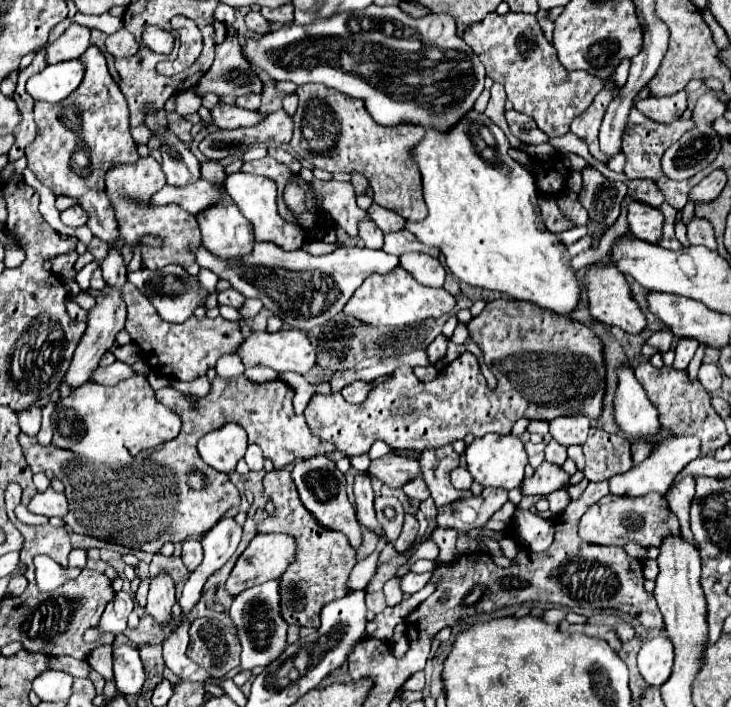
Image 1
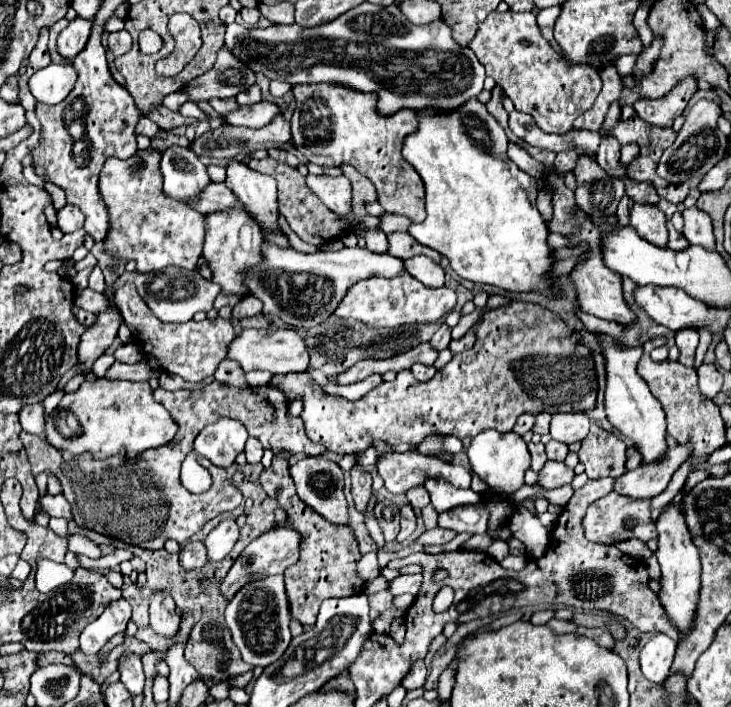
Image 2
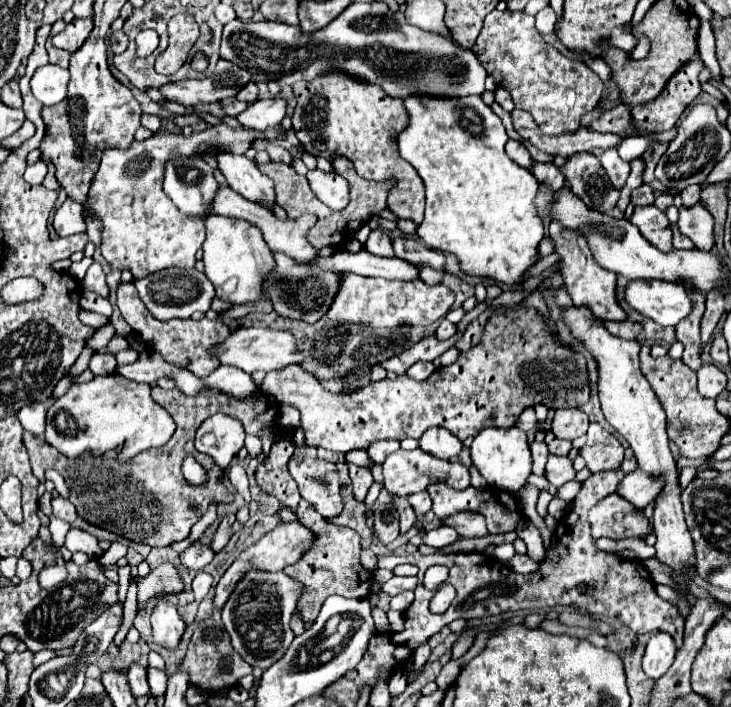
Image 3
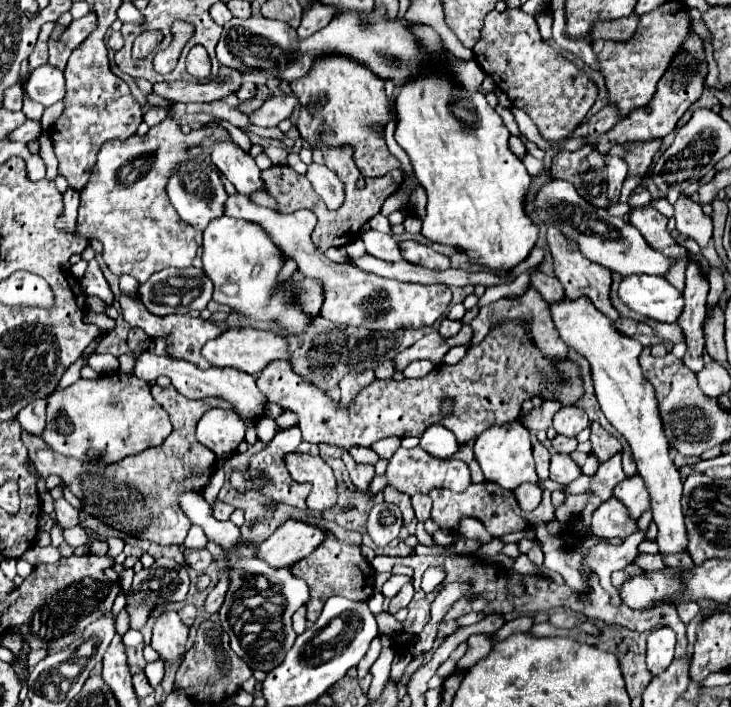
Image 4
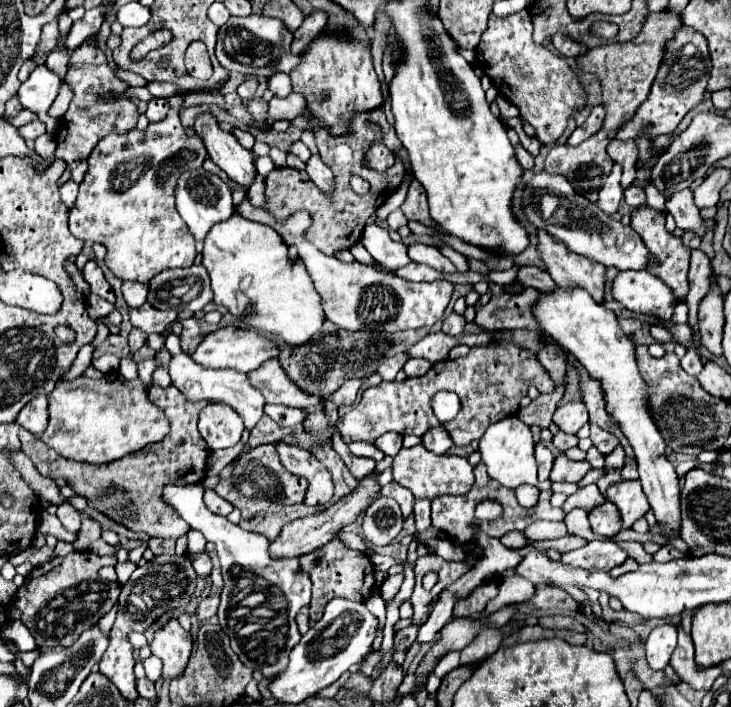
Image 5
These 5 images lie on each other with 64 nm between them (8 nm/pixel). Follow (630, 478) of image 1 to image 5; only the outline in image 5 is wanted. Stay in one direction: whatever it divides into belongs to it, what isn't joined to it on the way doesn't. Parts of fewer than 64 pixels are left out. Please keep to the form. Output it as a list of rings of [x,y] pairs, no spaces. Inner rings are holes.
[[[622,480],[618,484],[612,484],[606,490],[606,500],[618,508],[618,512],[622,516],[622,528],[624,530],[628,530],[650,508],[638,480],[632,480],[632,482]]]

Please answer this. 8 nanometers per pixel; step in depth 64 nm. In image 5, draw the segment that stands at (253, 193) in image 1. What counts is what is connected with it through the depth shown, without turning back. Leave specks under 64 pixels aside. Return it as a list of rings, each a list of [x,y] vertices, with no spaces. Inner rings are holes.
[[[210,112],[198,114],[194,120],[194,132],[204,142],[212,162],[216,166],[220,166],[230,176],[230,180],[234,180],[242,186],[252,184],[252,180],[256,176],[256,172],[254,172],[256,168],[252,164],[250,152],[230,132],[224,132],[220,128],[214,114],[210,114]]]

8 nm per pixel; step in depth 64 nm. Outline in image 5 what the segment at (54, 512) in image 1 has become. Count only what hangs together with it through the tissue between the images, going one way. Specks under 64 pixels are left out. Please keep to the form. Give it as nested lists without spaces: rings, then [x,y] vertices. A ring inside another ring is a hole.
[[[70,504],[58,506],[56,516],[60,518],[60,522],[62,522],[62,526],[66,530],[70,530],[70,532],[78,532],[80,530],[80,516],[78,516],[78,512],[76,512],[74,506],[70,506]]]

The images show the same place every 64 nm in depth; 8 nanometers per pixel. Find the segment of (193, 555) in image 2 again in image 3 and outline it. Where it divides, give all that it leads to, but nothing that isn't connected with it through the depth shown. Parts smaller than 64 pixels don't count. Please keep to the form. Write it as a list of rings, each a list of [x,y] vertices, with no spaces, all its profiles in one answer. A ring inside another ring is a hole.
[[[194,544],[194,546],[190,546],[188,550],[184,550],[180,554],[182,564],[186,568],[190,568],[190,570],[206,568],[212,562],[212,558],[214,558],[214,552],[208,546],[204,546],[204,544]]]

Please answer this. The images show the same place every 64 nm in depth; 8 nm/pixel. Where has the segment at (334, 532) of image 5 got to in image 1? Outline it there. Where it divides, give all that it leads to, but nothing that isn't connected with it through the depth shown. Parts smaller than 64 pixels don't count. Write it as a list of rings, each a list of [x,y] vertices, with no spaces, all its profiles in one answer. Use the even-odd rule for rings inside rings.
[[[258,534],[248,548],[240,554],[226,590],[238,596],[242,590],[262,584],[272,578],[280,578],[282,572],[294,562],[294,538],[286,534]]]

